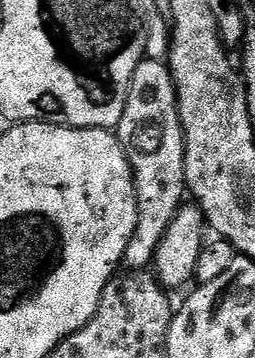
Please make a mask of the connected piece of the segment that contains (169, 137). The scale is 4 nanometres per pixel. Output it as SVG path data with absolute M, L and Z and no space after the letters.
M143 59L136 71L132 71L132 83L128 87L128 99L124 103L124 115L116 136L130 164L136 191L136 231L132 231L132 239L128 239L122 265L130 271L146 271L153 266L154 252L160 247L188 193L184 171L186 144L178 96L165 60Z

